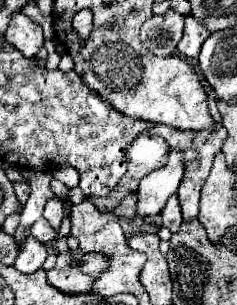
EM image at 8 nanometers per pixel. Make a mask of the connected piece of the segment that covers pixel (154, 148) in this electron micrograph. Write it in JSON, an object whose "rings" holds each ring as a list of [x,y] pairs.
{"rings":[[[140,133],[128,145],[128,151],[126,151],[126,155],[128,155],[128,171],[120,179],[120,183],[114,187],[112,195],[88,197],[88,199],[92,199],[96,209],[100,209],[104,213],[106,211],[114,211],[126,195],[134,193],[138,189],[142,177],[146,177],[150,171],[160,169],[160,167],[166,165],[168,151],[170,151],[170,147],[166,145],[164,139],[160,139],[156,135]]]}

